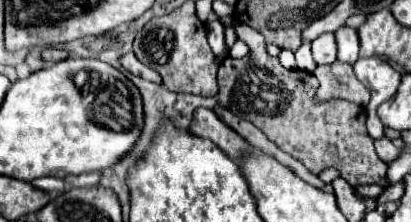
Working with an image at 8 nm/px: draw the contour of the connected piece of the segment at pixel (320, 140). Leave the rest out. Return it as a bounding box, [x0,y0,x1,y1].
[218,23,388,187]

